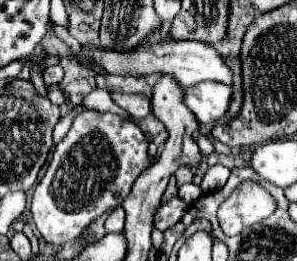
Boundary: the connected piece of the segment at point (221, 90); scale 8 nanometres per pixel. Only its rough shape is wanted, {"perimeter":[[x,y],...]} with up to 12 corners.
{"perimeter":[[202,82],[184,90],[200,124],[224,116],[230,86]]}

